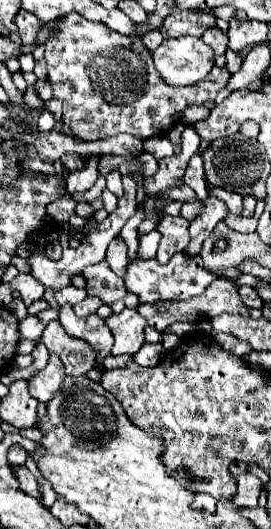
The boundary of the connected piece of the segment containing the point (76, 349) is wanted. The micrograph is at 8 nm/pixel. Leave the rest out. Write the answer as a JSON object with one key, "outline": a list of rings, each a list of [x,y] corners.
{"outline":[[[50,321],[42,333],[42,343],[48,347],[50,353],[56,353],[64,367],[66,375],[72,379],[86,377],[88,371],[96,367],[96,351],[88,341],[70,337],[62,331],[62,325],[58,321]]]}

